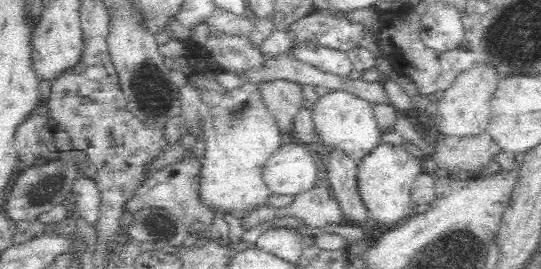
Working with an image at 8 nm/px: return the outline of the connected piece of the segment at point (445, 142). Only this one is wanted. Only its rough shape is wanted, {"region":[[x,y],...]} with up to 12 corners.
{"region":[[488,132],[441,135],[433,160],[442,173],[487,166],[504,152]]}

